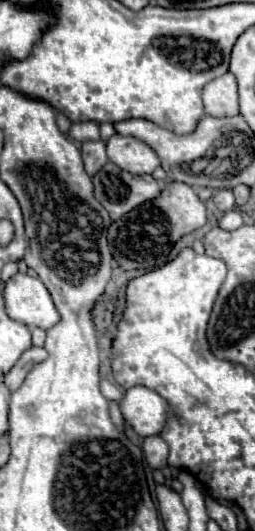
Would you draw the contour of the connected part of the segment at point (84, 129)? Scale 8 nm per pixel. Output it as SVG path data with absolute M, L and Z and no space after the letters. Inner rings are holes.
M87 120L87 122L75 122L69 130L69 136L77 142L85 142L85 140L100 139L100 124Z

